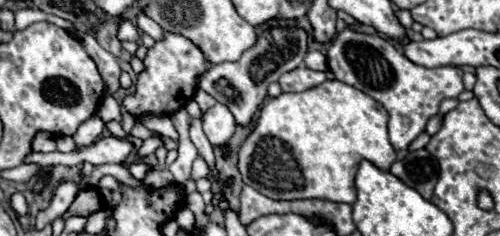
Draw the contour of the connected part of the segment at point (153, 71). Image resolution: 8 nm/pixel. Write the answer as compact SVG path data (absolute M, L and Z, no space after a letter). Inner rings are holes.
M164 33L162 41L156 41L144 57L144 69L138 73L134 83L134 93L126 95L122 107L134 117L142 115L172 115L182 109L196 93L200 77L212 67L204 53L186 37L176 33Z

